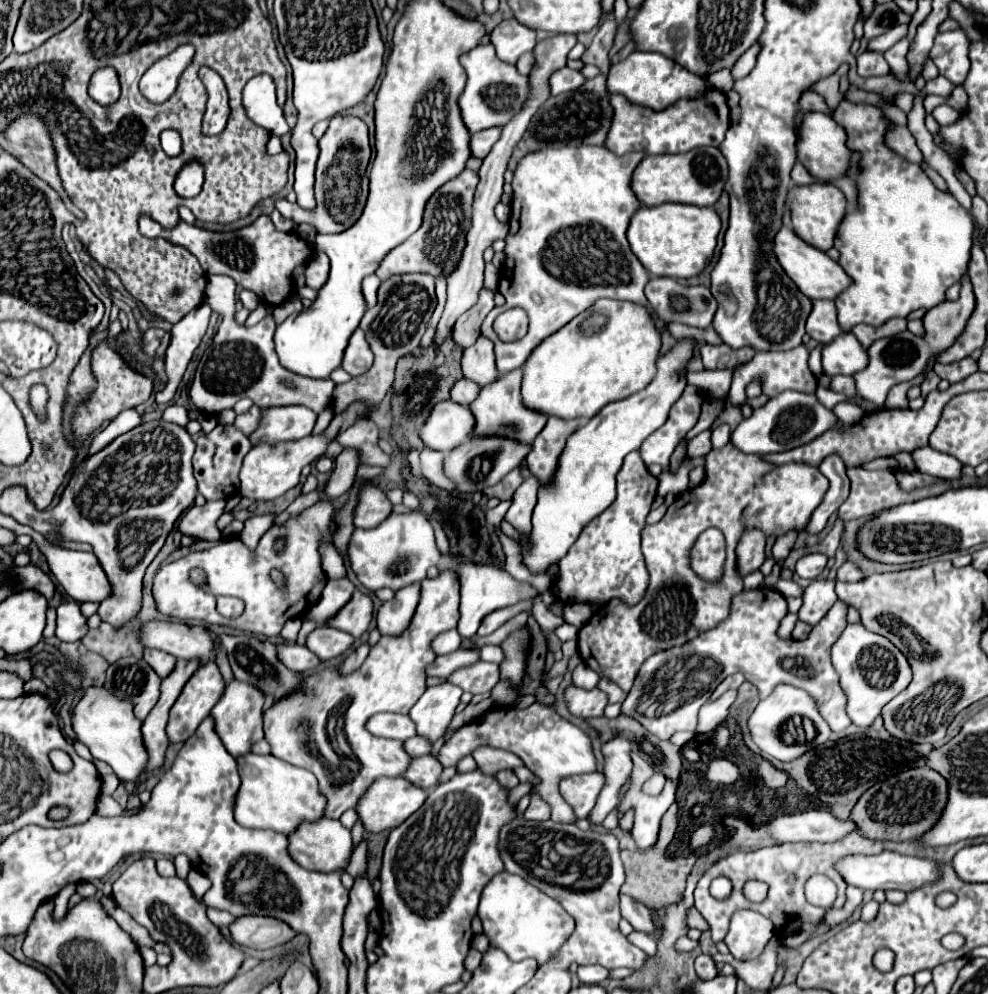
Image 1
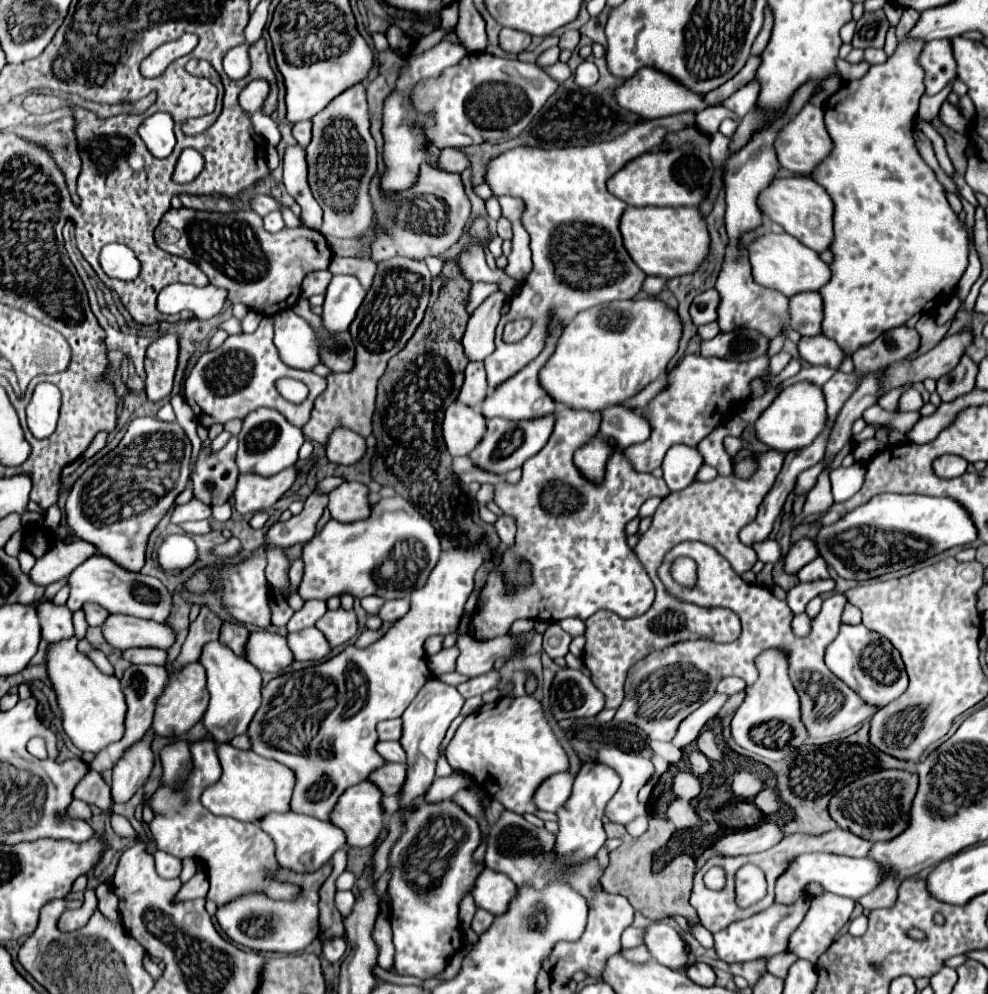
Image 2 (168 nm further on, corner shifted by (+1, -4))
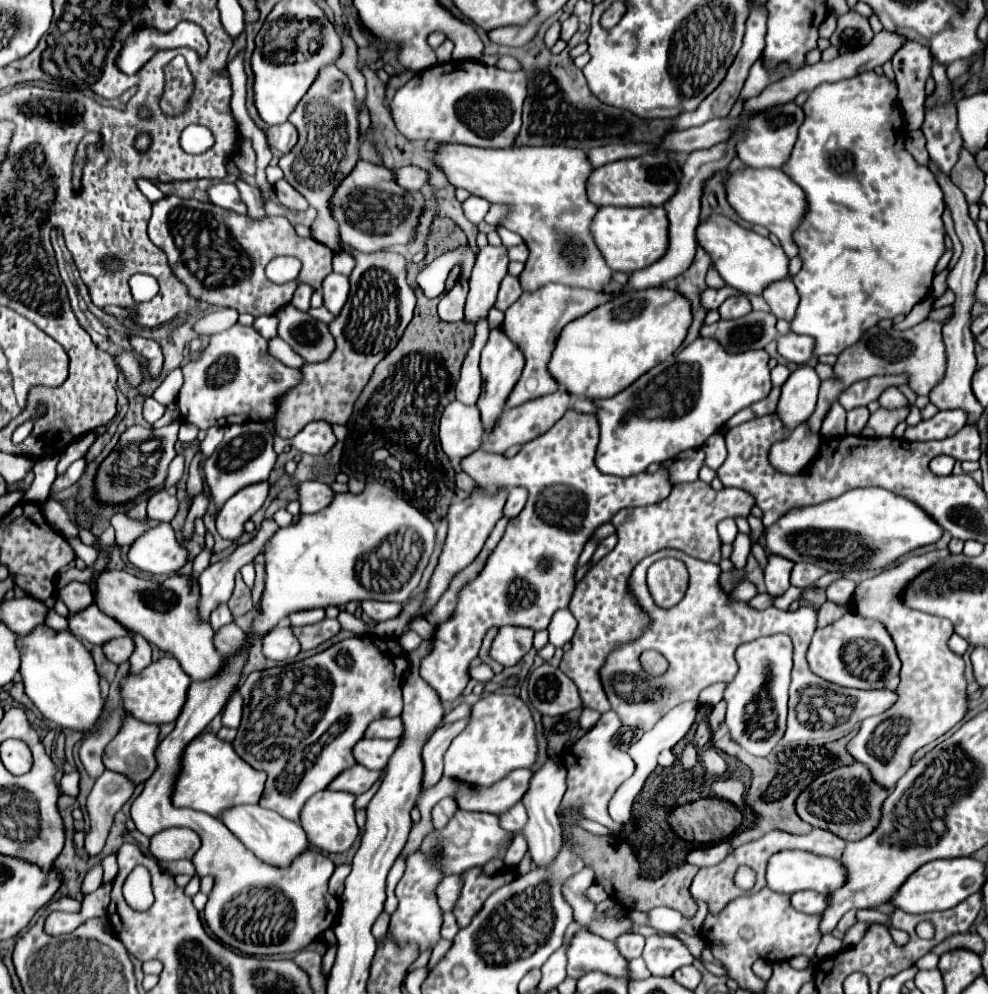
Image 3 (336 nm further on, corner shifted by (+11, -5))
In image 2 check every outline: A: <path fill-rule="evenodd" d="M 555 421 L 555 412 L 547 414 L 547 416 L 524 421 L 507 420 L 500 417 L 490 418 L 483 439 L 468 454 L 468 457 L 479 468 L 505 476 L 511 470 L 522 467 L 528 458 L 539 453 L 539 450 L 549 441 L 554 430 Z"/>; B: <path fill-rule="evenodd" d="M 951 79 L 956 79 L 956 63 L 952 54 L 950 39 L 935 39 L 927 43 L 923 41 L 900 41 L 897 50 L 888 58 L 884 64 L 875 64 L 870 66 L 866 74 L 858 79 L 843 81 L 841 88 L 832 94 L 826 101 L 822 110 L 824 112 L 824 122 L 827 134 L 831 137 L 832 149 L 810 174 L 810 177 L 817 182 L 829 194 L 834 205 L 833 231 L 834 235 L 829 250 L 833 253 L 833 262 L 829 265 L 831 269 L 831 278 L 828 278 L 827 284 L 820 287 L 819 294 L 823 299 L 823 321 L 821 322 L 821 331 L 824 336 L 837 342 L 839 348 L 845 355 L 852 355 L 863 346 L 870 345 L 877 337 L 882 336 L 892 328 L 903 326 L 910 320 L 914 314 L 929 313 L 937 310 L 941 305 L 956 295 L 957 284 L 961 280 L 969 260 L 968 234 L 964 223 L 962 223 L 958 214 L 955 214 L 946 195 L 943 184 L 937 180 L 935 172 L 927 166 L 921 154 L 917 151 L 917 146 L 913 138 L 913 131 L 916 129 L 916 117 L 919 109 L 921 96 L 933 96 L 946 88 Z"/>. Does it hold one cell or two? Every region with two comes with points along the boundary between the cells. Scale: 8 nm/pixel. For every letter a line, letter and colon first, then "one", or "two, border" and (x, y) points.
A: one
B: two, border (925, 43), (919, 51), (916, 60), (923, 73), (922, 84), (924, 94)

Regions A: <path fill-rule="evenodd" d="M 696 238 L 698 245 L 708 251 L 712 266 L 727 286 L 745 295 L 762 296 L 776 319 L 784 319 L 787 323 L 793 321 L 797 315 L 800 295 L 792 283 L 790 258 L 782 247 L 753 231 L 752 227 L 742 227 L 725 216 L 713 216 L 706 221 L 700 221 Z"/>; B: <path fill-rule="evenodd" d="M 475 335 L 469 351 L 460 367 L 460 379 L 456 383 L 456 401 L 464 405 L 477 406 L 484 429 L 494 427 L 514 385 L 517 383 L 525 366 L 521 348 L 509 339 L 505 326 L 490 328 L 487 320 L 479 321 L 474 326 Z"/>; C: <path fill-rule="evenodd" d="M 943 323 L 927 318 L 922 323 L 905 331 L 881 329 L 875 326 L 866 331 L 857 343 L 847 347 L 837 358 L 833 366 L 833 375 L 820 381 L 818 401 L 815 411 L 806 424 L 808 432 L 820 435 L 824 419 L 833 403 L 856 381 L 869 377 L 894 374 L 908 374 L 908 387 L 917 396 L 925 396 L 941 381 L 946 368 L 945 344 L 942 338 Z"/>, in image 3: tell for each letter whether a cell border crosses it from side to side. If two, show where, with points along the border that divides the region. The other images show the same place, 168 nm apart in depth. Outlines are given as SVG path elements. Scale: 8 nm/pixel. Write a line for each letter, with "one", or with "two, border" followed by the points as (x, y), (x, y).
A: two, border (791, 280), (785, 278), (771, 283), (761, 293), (762, 295)
B: two, border (490, 328), (486, 343), (479, 354), (478, 366), (481, 375), (481, 388), (476, 405)
C: one

